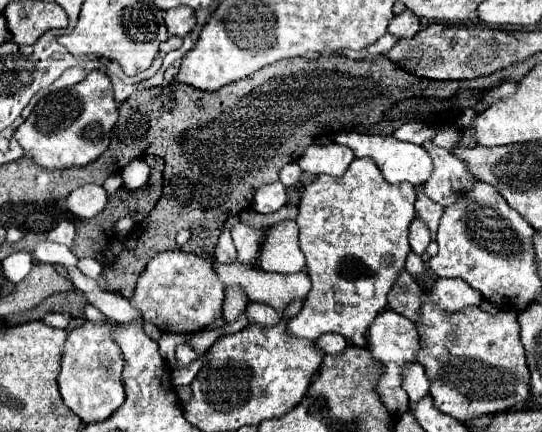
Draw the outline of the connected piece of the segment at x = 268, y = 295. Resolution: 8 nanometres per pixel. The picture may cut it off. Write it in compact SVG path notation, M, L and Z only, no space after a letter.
M215 264L217 266L217 276L229 286L239 286L245 296L251 302L267 302L269 306L275 306L275 310L285 312L285 306L299 298L303 300L311 288L311 280L305 272L299 274L275 274L275 272L265 272L253 266L243 266L243 264Z

